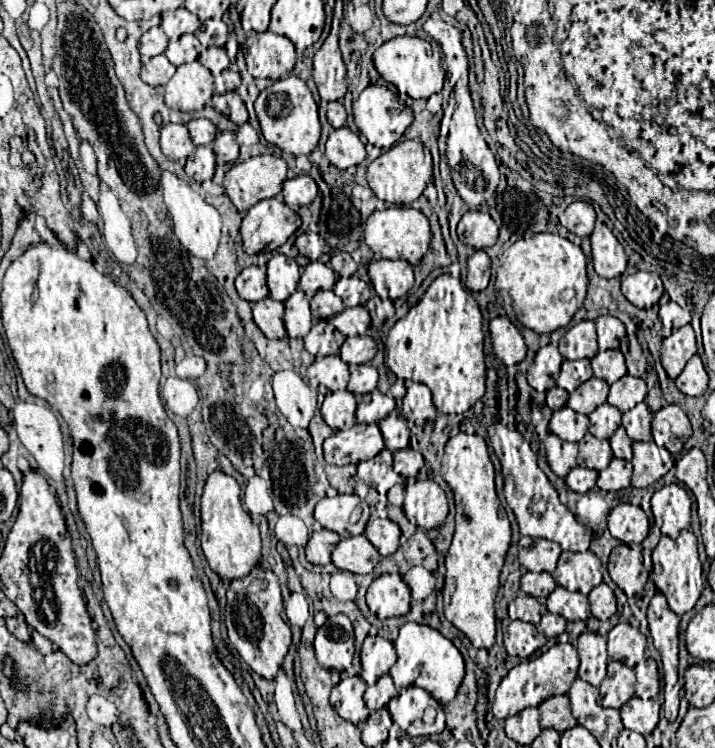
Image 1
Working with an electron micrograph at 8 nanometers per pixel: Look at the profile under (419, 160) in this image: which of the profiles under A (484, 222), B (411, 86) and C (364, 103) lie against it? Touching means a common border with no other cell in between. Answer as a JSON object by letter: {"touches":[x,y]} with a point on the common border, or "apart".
{"A":"apart","B":"apart","C":{"touches":[390,147]}}

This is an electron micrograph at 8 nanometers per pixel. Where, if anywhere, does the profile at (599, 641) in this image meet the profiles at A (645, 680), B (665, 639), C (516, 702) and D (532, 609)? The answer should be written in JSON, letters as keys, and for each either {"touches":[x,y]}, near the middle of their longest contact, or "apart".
{"A":"apart","B":"apart","C":{"touches":[578,656]},"D":"apart"}

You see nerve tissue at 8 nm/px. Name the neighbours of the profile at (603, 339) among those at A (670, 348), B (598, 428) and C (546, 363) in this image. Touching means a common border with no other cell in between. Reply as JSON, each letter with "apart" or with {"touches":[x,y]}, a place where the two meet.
{"A":"apart","B":"apart","C":"apart"}

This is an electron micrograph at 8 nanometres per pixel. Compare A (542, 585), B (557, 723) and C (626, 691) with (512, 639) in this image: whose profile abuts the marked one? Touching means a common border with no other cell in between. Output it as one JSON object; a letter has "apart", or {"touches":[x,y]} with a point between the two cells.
{"A":"apart","B":"apart","C":"apart"}

